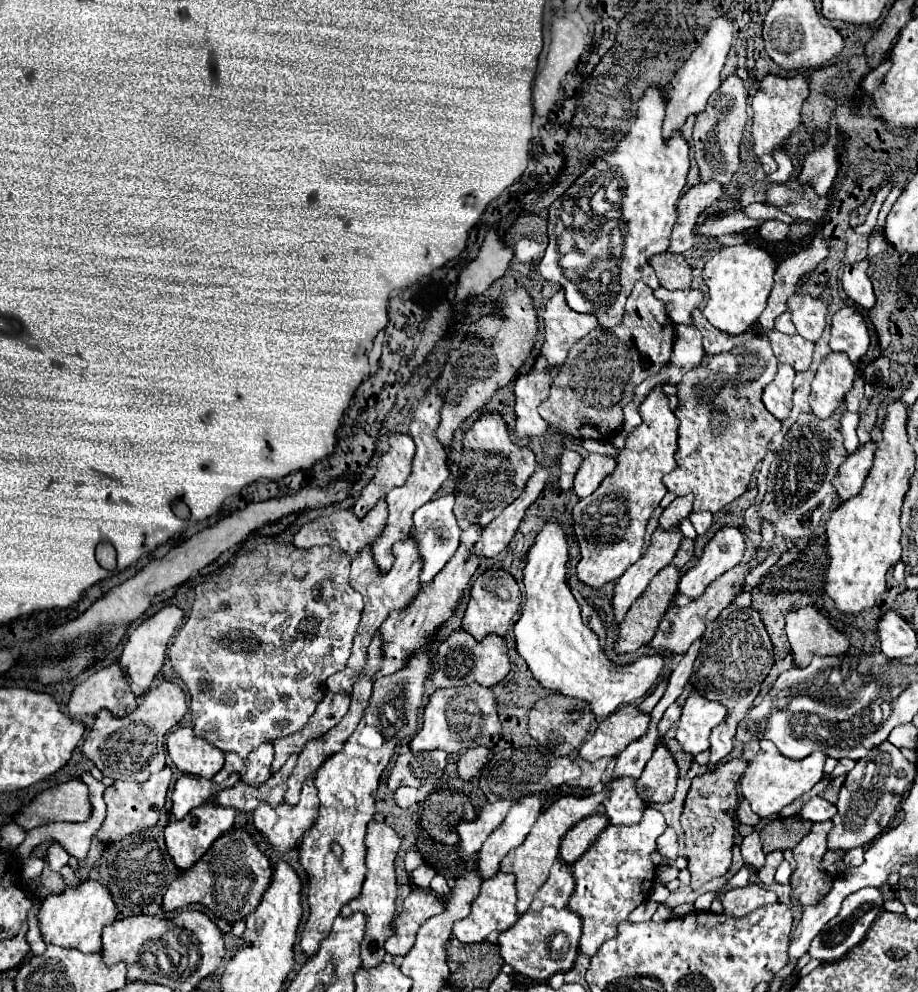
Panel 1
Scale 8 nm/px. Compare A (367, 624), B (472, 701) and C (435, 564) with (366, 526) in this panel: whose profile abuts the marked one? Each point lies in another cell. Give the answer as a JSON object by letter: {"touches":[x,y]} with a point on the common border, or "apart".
{"A":{"touches":[361,549]},"B":"apart","C":"apart"}

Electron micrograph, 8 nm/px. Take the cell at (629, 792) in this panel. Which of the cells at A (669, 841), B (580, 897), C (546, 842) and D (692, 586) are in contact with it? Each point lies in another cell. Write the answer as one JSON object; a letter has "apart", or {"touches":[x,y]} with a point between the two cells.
{"A":"apart","B":{"touches":[630,824]},"C":{"touches":[606,798]},"D":"apart"}

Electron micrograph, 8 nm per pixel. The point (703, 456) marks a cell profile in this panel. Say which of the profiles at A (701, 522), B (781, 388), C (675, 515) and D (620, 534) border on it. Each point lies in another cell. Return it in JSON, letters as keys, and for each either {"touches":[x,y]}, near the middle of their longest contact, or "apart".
{"A":{"touches":[704,510]},"B":{"touches":[762,392]},"C":{"touches":[688,494]},"D":{"touches":[674,454]}}

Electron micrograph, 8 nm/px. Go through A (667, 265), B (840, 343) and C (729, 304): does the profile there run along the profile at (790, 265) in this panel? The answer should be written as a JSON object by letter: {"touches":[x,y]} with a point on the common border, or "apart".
{"A":"apart","B":"apart","C":{"touches":[769,294]}}

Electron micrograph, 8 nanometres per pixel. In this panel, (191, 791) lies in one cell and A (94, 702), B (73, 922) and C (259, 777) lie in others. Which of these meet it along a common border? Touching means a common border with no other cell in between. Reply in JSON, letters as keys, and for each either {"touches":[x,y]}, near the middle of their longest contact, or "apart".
{"A":"apart","B":"apart","C":{"touches":[226,778]}}

